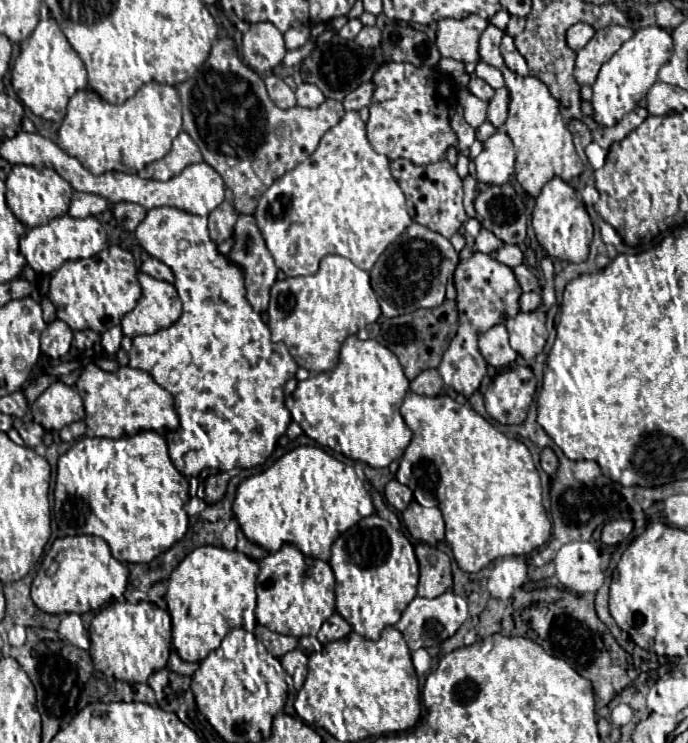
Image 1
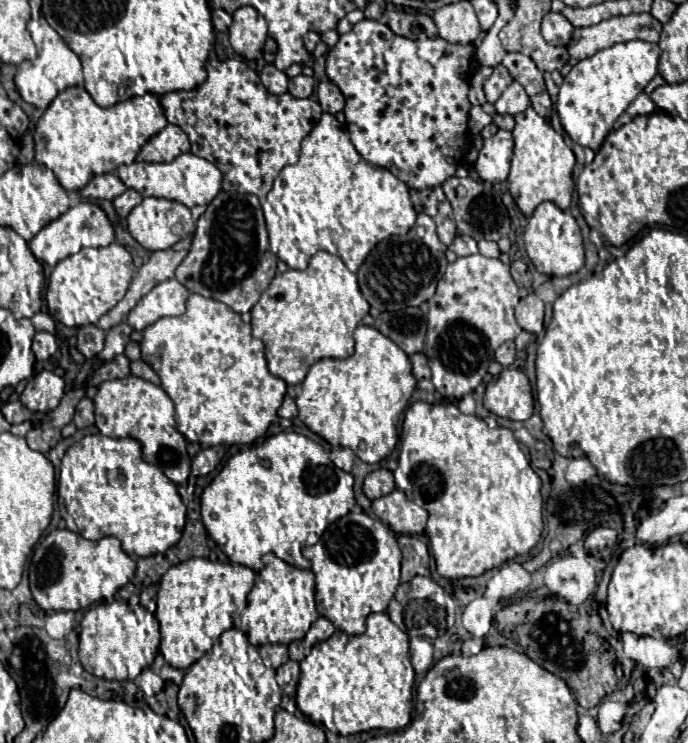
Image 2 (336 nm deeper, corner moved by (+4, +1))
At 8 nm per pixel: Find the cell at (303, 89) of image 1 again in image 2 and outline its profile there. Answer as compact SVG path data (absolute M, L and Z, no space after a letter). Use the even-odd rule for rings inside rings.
M299 74L289 80L289 94L293 94L295 98L309 98L313 96L313 90L315 90L315 80L309 76Z

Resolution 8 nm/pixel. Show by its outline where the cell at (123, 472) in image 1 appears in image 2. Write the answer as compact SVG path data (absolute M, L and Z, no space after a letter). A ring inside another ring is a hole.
M89 434L81 442L73 444L65 456L59 472L59 510L67 528L87 540L99 540L105 536L115 536L121 540L123 550L129 556L153 556L169 550L179 542L183 526L185 526L185 504L177 492L177 486L153 464L141 460L141 446L135 438L109 438L99 434ZM117 456L125 456L131 460L117 460ZM117 466L121 470L117 472Z

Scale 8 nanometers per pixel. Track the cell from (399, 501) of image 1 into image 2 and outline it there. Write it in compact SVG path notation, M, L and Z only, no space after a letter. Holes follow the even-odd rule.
M379 468L379 470L369 472L367 478L365 478L365 482L363 482L363 494L369 500L381 498L381 496L385 496L385 494L389 494L393 490L395 490L393 474L387 468Z

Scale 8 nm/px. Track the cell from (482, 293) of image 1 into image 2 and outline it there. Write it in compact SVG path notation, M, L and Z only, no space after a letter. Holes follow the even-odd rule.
M473 254L457 258L447 266L435 296L429 300L429 324L423 348L435 390L447 400L471 394L487 374L495 350L521 332L513 316L513 308L519 302L517 292L519 288L509 274L509 266L501 260Z

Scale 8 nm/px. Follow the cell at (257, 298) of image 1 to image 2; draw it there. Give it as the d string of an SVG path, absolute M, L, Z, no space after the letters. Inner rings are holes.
M219 192L197 220L191 254L175 270L175 278L191 292L215 298L233 312L249 312L277 274L277 256L269 248L261 202L251 194Z

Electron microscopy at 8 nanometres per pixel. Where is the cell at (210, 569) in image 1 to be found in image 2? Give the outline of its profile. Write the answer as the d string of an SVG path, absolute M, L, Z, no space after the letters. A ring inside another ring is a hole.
M191 558L171 566L157 594L155 618L161 626L161 654L173 668L189 668L199 660L221 636L233 626L233 596L247 596L255 580L255 572L239 564L211 562L209 558Z

